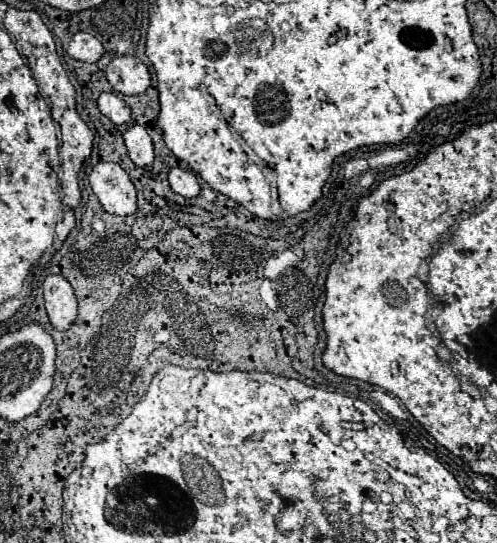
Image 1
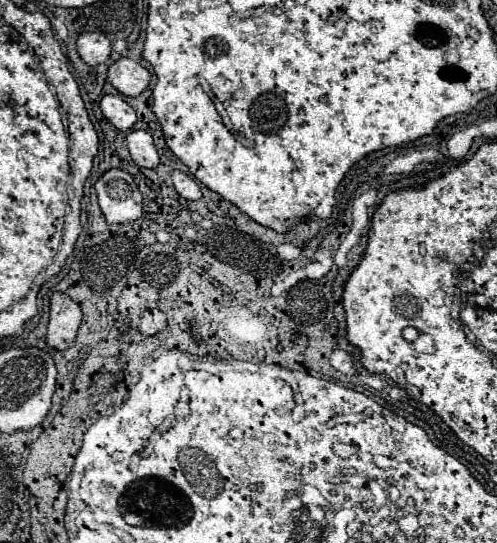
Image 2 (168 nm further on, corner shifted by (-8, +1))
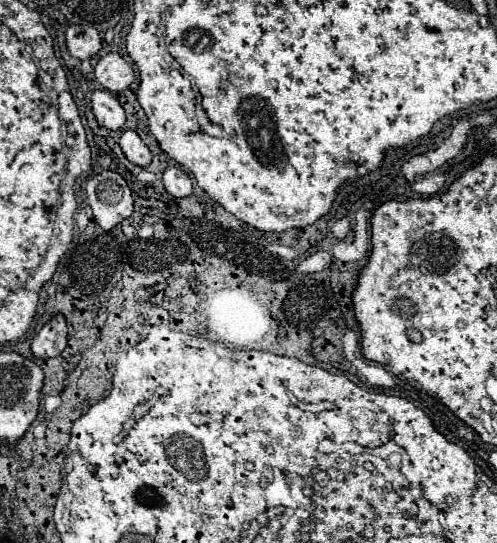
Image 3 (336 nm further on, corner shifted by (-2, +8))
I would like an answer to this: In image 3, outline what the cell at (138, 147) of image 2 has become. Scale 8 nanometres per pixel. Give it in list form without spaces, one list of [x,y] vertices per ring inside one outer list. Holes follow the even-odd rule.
[[[125,130],[121,134],[119,144],[121,144],[121,150],[123,150],[123,154],[127,156],[129,162],[133,162],[137,166],[143,166],[143,168],[151,164],[151,152],[135,130]]]

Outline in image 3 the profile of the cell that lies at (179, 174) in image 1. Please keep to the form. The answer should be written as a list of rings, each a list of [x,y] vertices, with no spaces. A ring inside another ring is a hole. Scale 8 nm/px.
[[[169,166],[163,172],[163,186],[175,198],[185,198],[193,190],[189,174],[185,170],[181,170],[181,168],[175,168],[175,166]]]

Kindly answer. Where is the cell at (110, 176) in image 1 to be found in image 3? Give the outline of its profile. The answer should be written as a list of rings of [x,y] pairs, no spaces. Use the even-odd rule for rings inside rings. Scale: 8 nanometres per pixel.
[[[103,170],[87,180],[85,186],[93,216],[103,230],[115,228],[133,214],[133,196],[125,178],[113,170]]]

